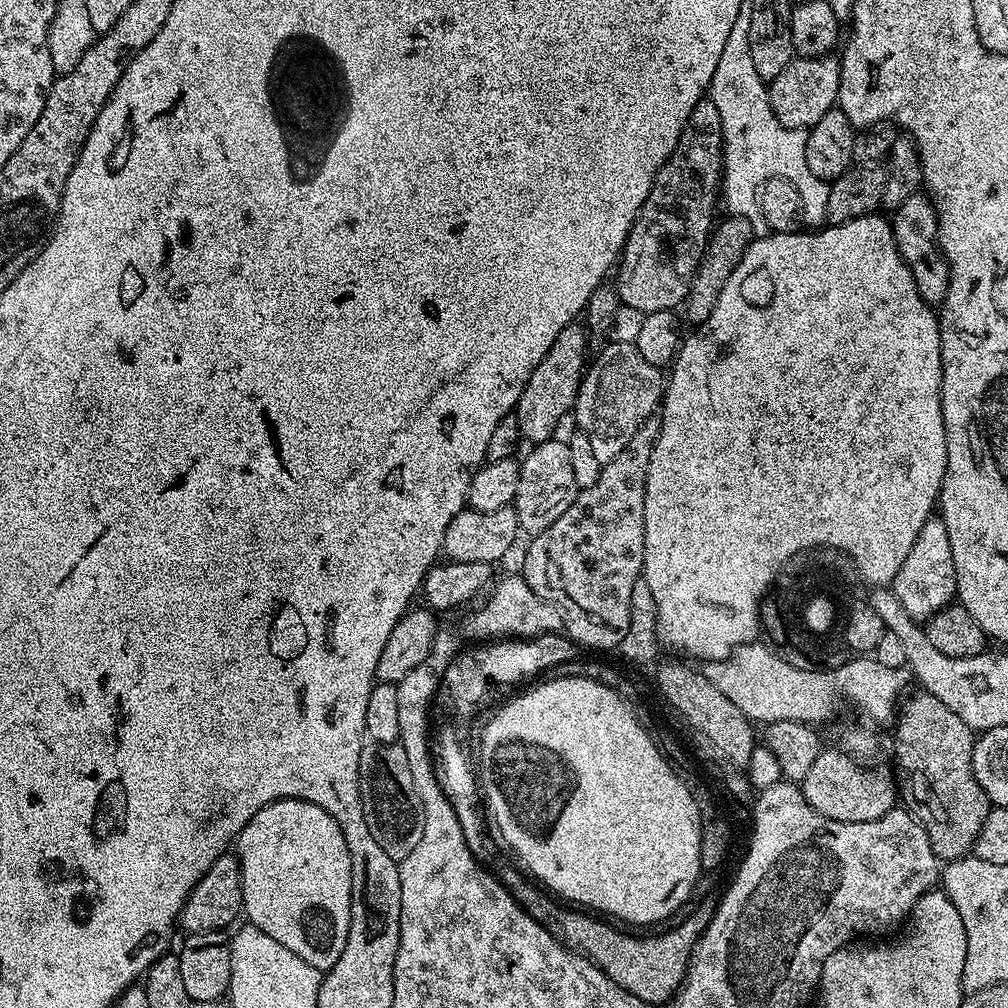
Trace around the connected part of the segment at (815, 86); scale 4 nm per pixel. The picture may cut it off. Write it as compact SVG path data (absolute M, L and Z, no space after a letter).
M835 55L794 58L768 84L770 106L783 128L810 129L831 108L837 107L840 98L840 61Z

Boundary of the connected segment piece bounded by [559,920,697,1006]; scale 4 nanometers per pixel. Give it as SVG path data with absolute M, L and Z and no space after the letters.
M584 920L580 924L582 932L572 932L571 927L566 925L559 930L559 935L573 953L587 957L599 969L603 969L604 975L611 979L622 989L634 994L642 1002L656 1003L664 1006L668 1000L679 993L684 977L688 975L688 962L692 958L692 949L697 944L692 941L692 936L672 936L667 930L661 931L660 936L631 936L628 932L619 932L600 920Z

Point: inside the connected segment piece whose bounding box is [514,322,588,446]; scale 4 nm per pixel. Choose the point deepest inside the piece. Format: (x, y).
(550, 392)

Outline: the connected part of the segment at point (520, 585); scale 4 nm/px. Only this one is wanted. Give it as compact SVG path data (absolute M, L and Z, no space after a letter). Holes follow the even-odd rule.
M505 575L495 581L492 597L464 624L472 642L503 641L505 638L535 638L544 633L559 633L564 618L559 608L538 595L523 575ZM500 580L500 581L499 581ZM496 588L496 589L495 589Z

